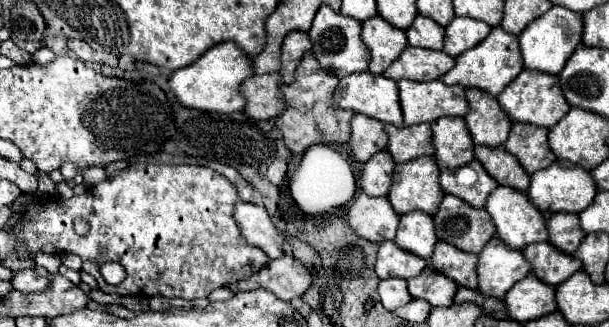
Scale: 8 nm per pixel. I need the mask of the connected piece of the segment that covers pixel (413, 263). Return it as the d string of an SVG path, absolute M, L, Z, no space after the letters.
M385 240L381 242L381 248L377 252L377 264L375 264L375 272L377 276L383 278L413 278L419 276L419 272L427 266L427 262L413 254L413 252L405 252L403 248L399 248L393 240Z

